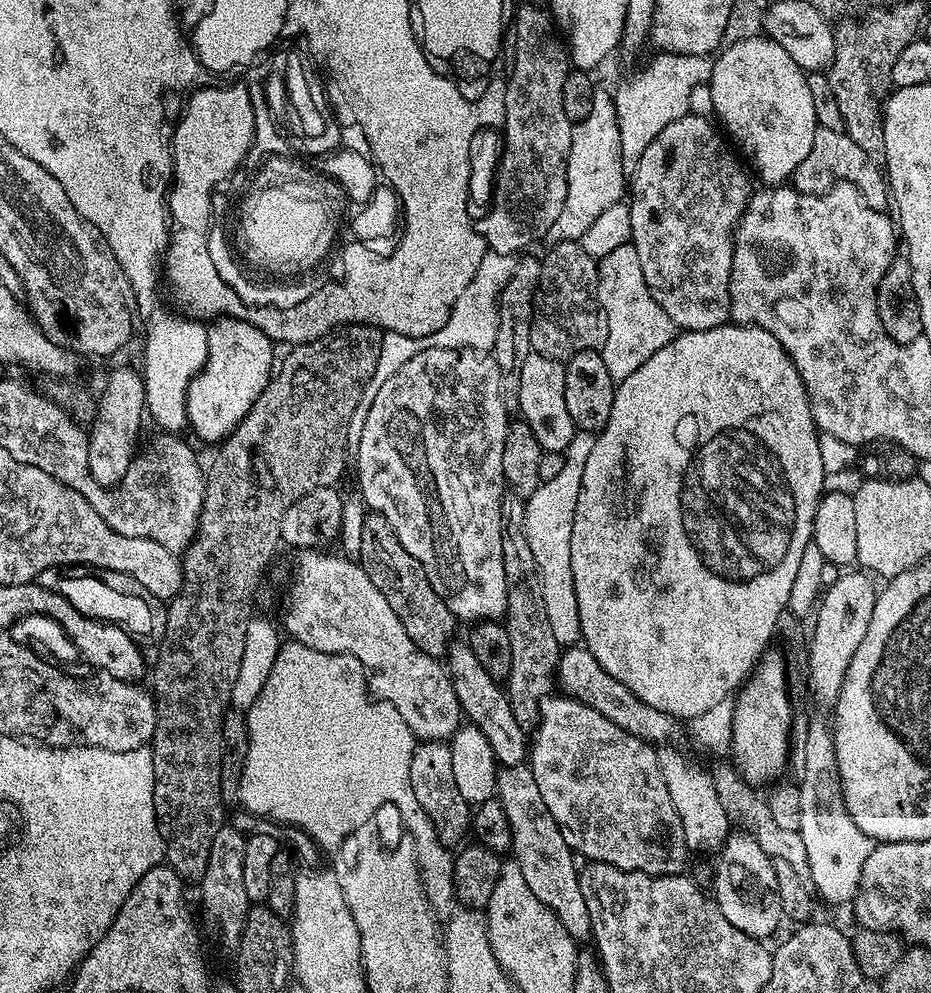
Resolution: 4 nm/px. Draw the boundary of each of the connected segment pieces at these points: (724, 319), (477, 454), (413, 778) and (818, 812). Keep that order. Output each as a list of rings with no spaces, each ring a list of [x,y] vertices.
[[[691,114],[670,122],[670,126],[666,126],[650,146],[646,146],[646,154],[642,154],[630,176],[630,242],[637,248],[646,286],[658,306],[666,310],[677,329],[685,332],[710,330],[729,323],[732,315],[732,233],[750,195],[748,176],[740,169],[737,153],[724,145],[725,137],[719,131],[716,133],[711,123],[711,119]]]
[[[421,347],[413,352],[410,362],[389,378],[378,390],[374,402],[370,402],[370,414],[366,414],[366,422],[359,425],[360,445],[354,448],[354,468],[360,471],[360,492],[371,511],[380,512],[390,522],[394,534],[398,534],[398,542],[406,546],[406,550],[426,570],[426,578],[430,578],[430,586],[434,586],[434,594],[446,602],[457,621],[479,622],[481,620],[499,621],[508,611],[508,595],[506,594],[506,570],[502,562],[502,502],[506,495],[506,485],[502,474],[502,446],[506,442],[506,430],[510,423],[510,414],[502,402],[500,393],[500,367],[496,359],[486,352],[475,352],[473,348],[433,348]]]
[[[444,742],[417,743],[410,758],[408,781],[414,790],[414,798],[418,798],[418,806],[422,806],[422,810],[426,810],[426,818],[434,822],[434,834],[442,841],[445,848],[455,849],[461,843],[459,840],[464,835],[466,837],[469,835],[472,808],[466,799],[462,798],[461,791],[454,782],[449,745]]]
[[[813,711],[808,717],[808,724],[804,770],[798,774],[798,787],[802,804],[799,833],[802,842],[806,842],[807,857],[810,858],[810,880],[817,893],[826,899],[832,902],[851,901],[856,895],[862,865],[874,844],[862,834],[845,808],[829,713],[827,716],[824,712]]]

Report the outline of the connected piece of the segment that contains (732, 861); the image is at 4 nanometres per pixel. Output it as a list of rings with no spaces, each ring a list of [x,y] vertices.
[[[751,834],[729,835],[724,841],[723,848],[719,849],[718,857],[720,861],[714,864],[714,899],[722,914],[726,914],[726,922],[731,922],[733,926],[738,926],[746,934],[757,938],[765,938],[782,924],[784,911],[782,902],[778,898],[778,878],[774,874],[772,857],[765,854],[762,846],[758,843],[755,836]]]

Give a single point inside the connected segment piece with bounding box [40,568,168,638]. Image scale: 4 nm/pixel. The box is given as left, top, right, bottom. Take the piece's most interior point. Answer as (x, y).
(109, 596)

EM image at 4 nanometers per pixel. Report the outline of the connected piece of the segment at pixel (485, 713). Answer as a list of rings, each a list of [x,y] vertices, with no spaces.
[[[451,641],[444,656],[444,665],[454,686],[455,697],[458,698],[461,713],[469,723],[480,729],[486,736],[499,765],[508,767],[521,764],[528,754],[528,738],[518,722],[514,712],[510,710],[507,693],[503,687],[478,663],[478,658],[471,653],[467,641]]]

